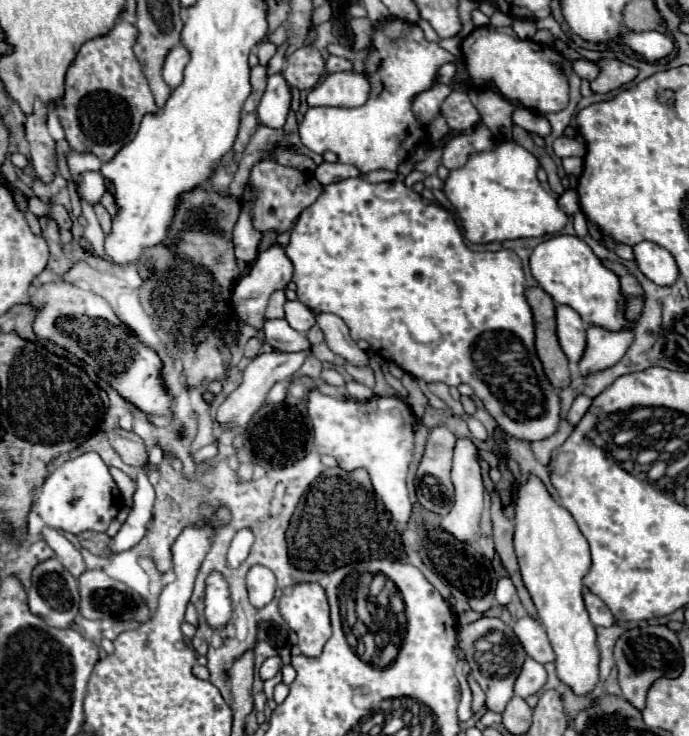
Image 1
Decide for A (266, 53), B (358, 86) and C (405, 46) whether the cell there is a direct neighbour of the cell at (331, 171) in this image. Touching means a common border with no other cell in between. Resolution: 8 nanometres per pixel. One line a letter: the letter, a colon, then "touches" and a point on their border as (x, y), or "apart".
A: apart
B: apart
C: touches (350, 165)

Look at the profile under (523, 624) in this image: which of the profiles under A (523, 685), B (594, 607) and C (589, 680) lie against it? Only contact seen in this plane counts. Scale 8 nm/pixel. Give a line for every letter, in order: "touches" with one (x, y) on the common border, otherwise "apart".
A: touches (535, 660)
B: apart
C: touches (548, 639)

